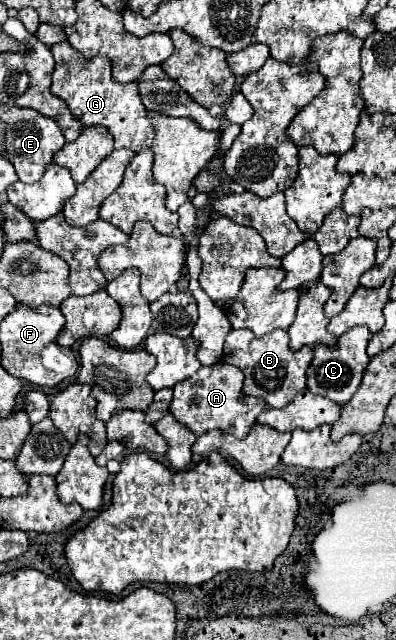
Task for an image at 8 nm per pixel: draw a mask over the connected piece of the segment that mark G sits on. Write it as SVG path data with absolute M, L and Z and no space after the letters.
M69 42L57 44L57 48L51 48L51 52L55 56L51 92L67 102L69 110L83 126L105 126L115 140L115 148L141 152L155 144L155 128L147 118L147 108L141 102L137 82L121 84L113 80L107 56L101 54L93 60L85 60Z

